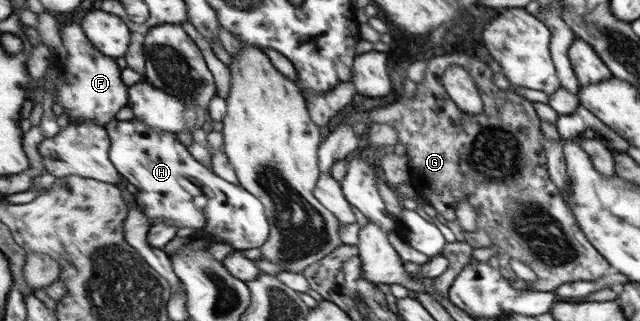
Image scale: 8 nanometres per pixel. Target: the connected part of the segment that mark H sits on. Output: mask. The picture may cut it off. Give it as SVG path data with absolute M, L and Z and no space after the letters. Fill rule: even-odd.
M136 118L126 121L116 119L107 124L106 128L111 138L111 161L119 173L136 186L139 192L135 197L136 202L143 206L144 212L151 218L151 226L164 223L177 229L202 228L208 234L218 236L220 240L228 240L229 245L236 251L259 248L267 240L270 223L263 210L263 203L240 185L230 184L211 168L204 166L201 160L196 160L188 146L184 146L176 138L176 133L148 126L148 123Z

